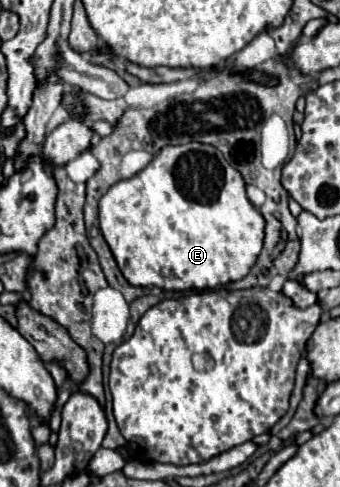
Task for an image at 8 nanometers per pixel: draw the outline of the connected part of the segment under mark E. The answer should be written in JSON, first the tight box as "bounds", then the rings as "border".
{"bounds":[100,143,264,291],"border":[[[186,143],[186,145],[166,145],[146,169],[142,169],[138,175],[118,181],[108,189],[108,193],[100,199],[100,229],[104,233],[106,243],[110,245],[110,251],[122,271],[122,275],[128,279],[132,285],[140,287],[160,287],[166,291],[190,291],[190,289],[214,289],[216,285],[226,285],[230,281],[238,281],[246,277],[256,263],[256,257],[260,255],[262,249],[262,239],[264,239],[264,217],[260,211],[248,201],[246,197],[246,183],[242,175],[224,159],[224,155],[206,143]]]}

